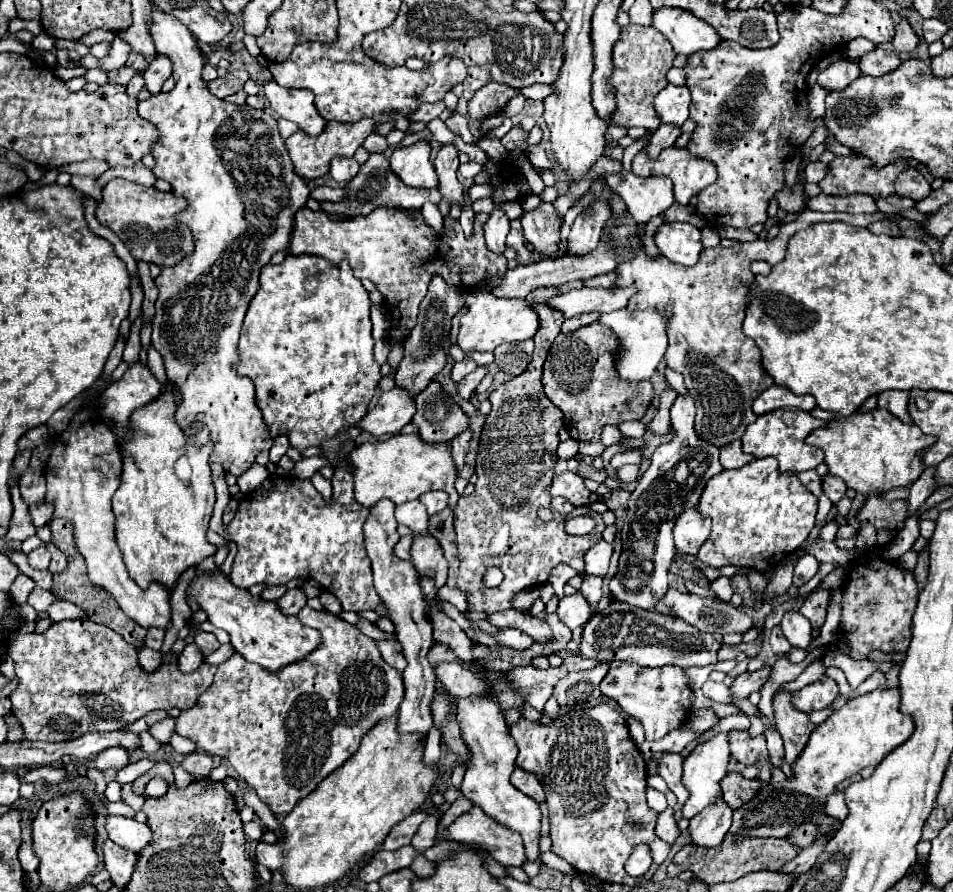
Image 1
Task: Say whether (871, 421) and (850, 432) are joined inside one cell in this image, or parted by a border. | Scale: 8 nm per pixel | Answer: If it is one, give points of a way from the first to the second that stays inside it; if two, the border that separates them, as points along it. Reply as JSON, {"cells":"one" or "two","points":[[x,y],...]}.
{"cells":"one","points":[[862,428]]}

